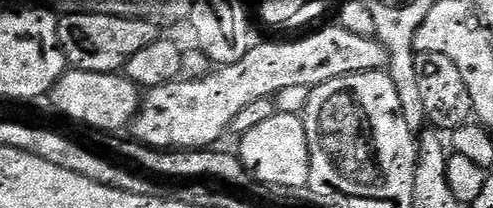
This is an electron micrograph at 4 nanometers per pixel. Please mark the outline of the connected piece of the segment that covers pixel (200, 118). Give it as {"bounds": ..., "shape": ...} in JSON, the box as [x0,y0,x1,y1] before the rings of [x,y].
{"bounds":[133,25,389,149],"shape":[[[340,25],[327,27],[316,35],[307,35],[304,39],[295,39],[292,43],[260,42],[257,47],[249,49],[240,60],[212,70],[210,74],[199,78],[180,78],[178,81],[164,84],[162,87],[150,88],[142,96],[139,114],[133,120],[133,132],[140,144],[152,149],[207,149],[223,134],[231,131],[231,123],[252,101],[261,101],[275,97],[279,91],[295,85],[312,89],[340,75],[350,75],[357,71],[374,71],[388,66],[389,52],[378,38],[358,36],[346,31]]]}

